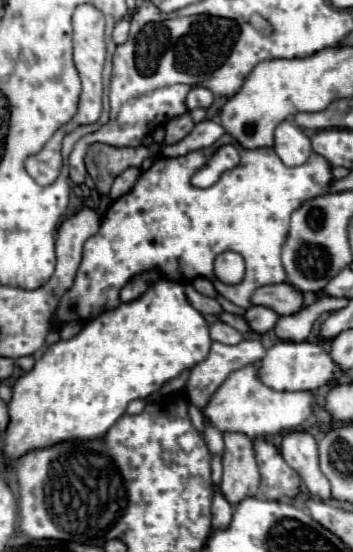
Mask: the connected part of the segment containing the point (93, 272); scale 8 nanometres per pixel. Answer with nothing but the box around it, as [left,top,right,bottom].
[52,143,334,329]

